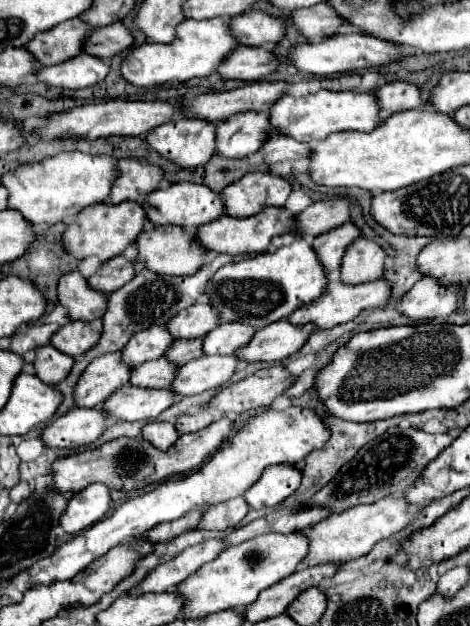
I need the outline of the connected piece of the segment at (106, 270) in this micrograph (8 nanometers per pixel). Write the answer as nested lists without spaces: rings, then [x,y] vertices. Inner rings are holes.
[[[114,256],[108,262],[104,262],[98,268],[98,272],[88,278],[88,282],[92,288],[104,294],[110,294],[122,288],[124,284],[128,284],[134,278],[134,274],[136,274],[136,268],[132,260],[126,260],[124,256]]]

